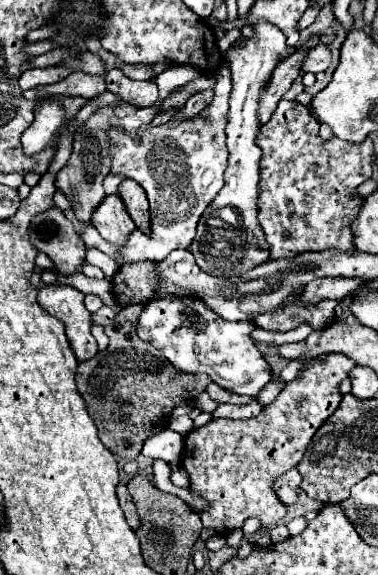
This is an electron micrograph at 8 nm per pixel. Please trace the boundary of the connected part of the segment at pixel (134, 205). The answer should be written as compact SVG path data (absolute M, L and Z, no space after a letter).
M123 179L119 189L117 189L117 195L121 197L121 201L123 201L127 213L131 215L133 223L137 225L137 229L147 231L147 225L149 225L149 203L147 203L147 195L141 189L141 185L131 181L131 179Z

